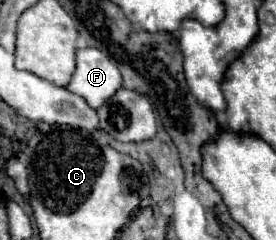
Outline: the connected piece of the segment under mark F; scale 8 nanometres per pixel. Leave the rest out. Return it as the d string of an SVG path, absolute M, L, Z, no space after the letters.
M96 47L76 51L76 71L66 85L70 93L80 95L92 109L98 109L122 87L116 61Z

